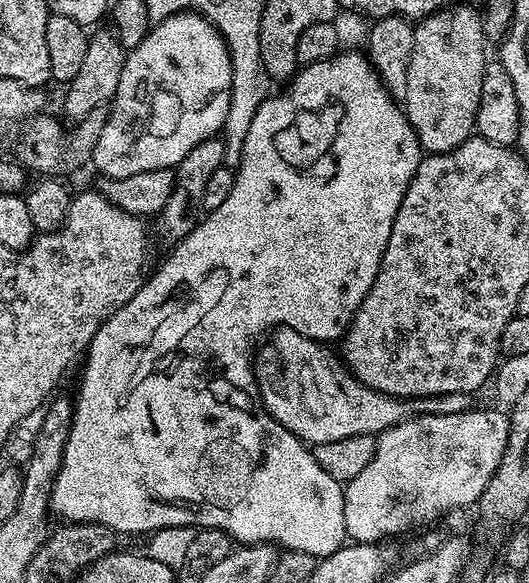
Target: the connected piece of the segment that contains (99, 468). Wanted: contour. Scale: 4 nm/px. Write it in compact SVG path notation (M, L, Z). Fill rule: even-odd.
M340 51L328 61L304 65L284 89L287 90L280 97L264 96L260 100L264 101L256 107L255 114L252 117L250 114L243 131L241 163L235 170L233 191L229 191L225 203L221 203L217 211L206 214L189 236L180 237L174 242L175 250L160 263L159 270L155 274L152 272L144 280L137 295L133 295L133 299L129 299L125 307L118 309L98 329L87 346L85 360L82 362L83 374L79 377L79 394L74 394L73 397L75 421L65 443L63 466L51 492L51 513L63 517L59 519L64 522L88 521L90 525L104 525L114 529L119 535L150 535L165 527L194 525L225 531L235 543L273 545L283 551L305 551L305 555L313 555L317 559L333 555L348 544L344 482L333 479L333 475L329 475L317 463L314 452L297 435L273 420L266 409L257 407L251 340L259 336L262 338L276 327L292 329L320 343L338 342L342 338L369 287L373 287L373 279L377 275L379 264L385 255L385 247L389 243L389 235L393 231L393 219L425 154L419 148L419 140L407 121L407 114L397 104L396 98L387 92L387 88L375 74L375 68L362 52Z

